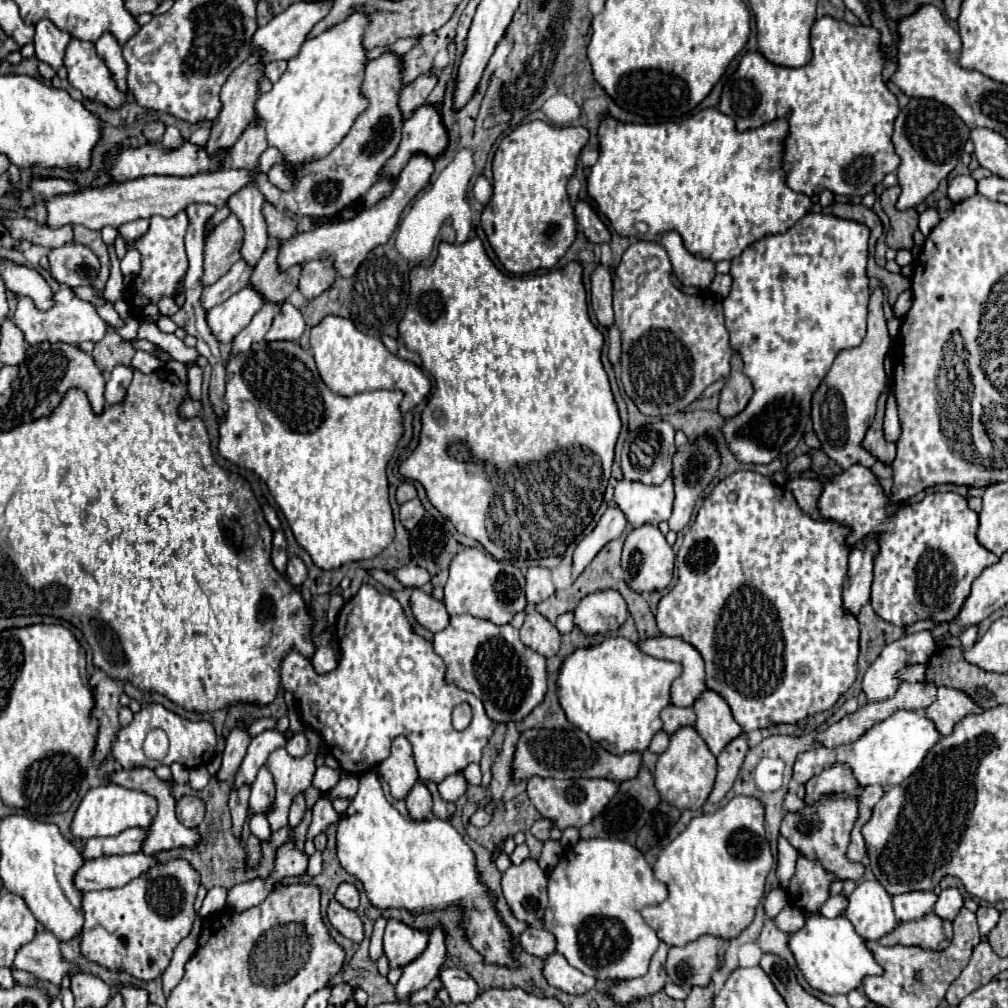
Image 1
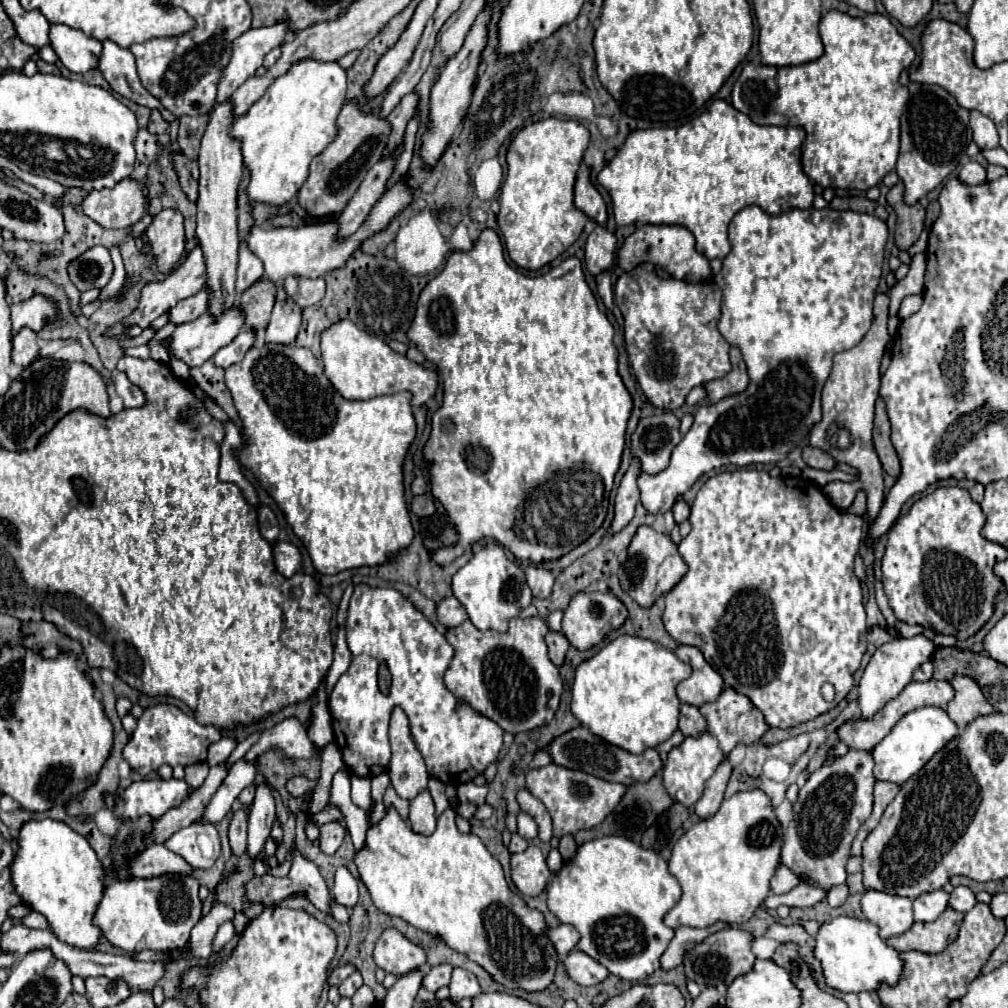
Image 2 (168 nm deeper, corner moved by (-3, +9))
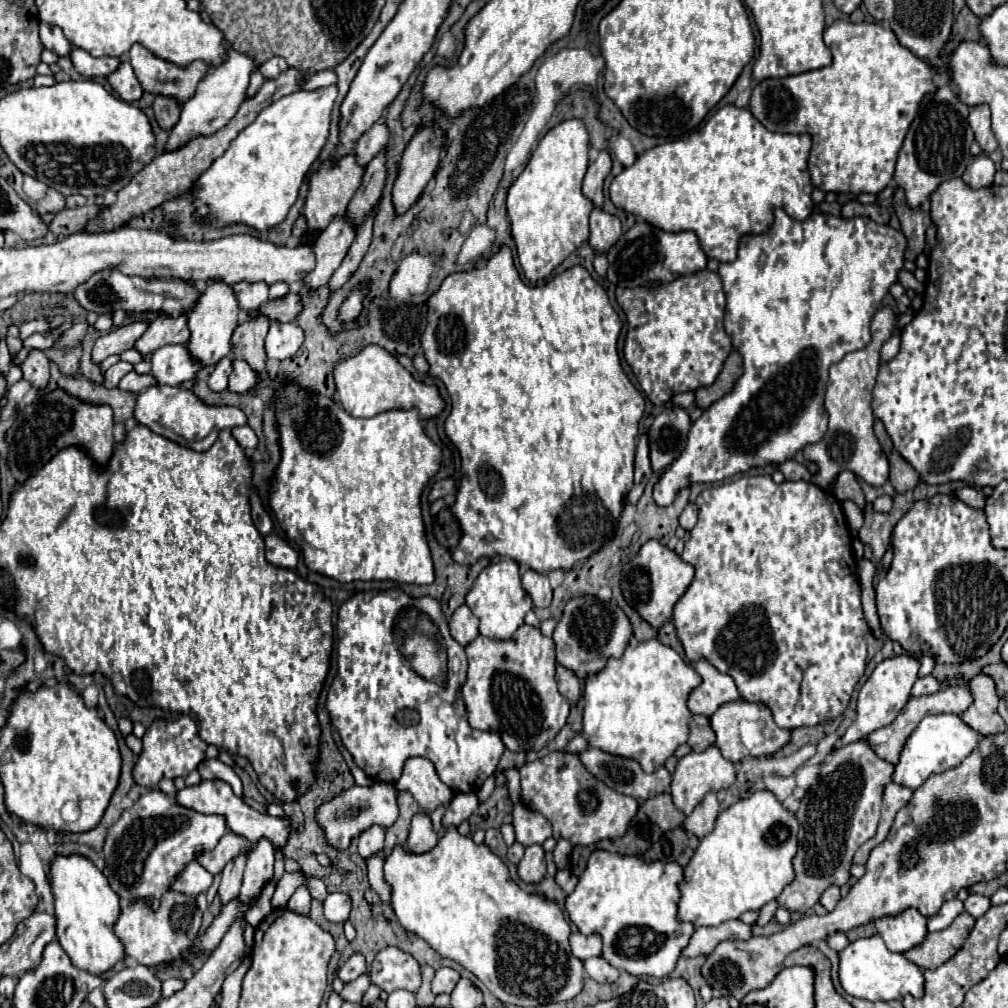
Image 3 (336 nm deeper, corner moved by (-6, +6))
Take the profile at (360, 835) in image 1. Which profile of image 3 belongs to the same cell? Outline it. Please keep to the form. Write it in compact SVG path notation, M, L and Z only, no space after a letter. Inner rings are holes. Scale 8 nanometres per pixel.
M454 825L446 827L436 847L428 853L410 853L396 845L384 863L384 881L392 887L390 905L400 925L422 937L434 951L472 971L488 991L504 1005L536 1007L552 1001L568 1001L582 989L584 969L568 947L570 925L562 909L540 895L524 893L508 875L508 867L484 843L476 845L472 837L458 833Z

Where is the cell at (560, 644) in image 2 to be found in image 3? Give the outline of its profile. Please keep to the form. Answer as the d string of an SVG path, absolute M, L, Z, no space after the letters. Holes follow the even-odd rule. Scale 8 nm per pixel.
M556 663L556 681L558 681L560 693L570 703L576 703L578 701L578 695L580 695L580 683L578 683L578 677L574 675L574 671Z

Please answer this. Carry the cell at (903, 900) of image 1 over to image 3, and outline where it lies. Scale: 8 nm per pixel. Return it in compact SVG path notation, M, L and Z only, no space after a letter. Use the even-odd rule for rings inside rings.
M960 899L946 901L934 917L928 917L928 931L946 929L962 911L964 911L964 903Z

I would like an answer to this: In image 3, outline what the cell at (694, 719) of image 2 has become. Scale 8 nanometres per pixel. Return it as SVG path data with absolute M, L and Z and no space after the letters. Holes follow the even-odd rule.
M692 715L690 719L690 737L688 745L694 751L704 751L708 745L714 743L714 731L706 715Z

